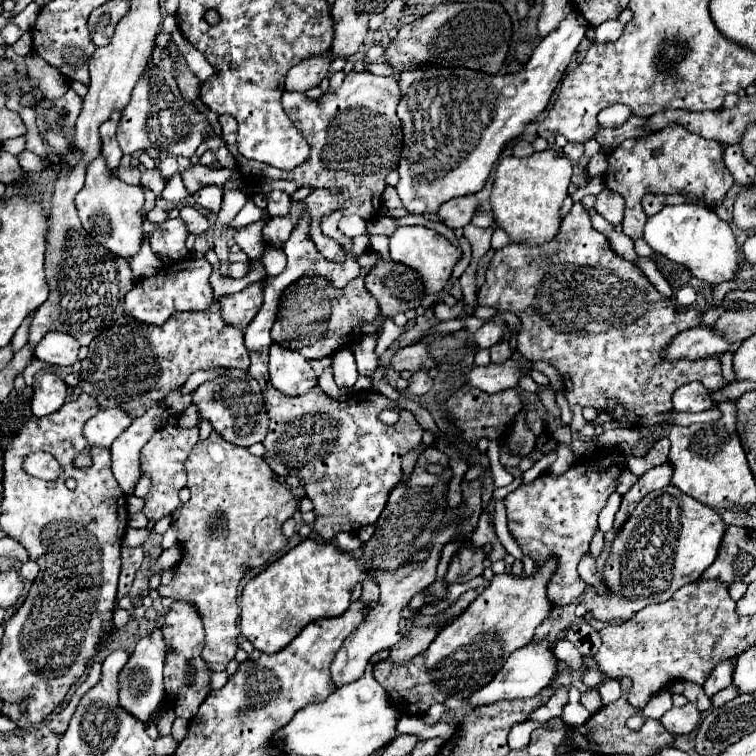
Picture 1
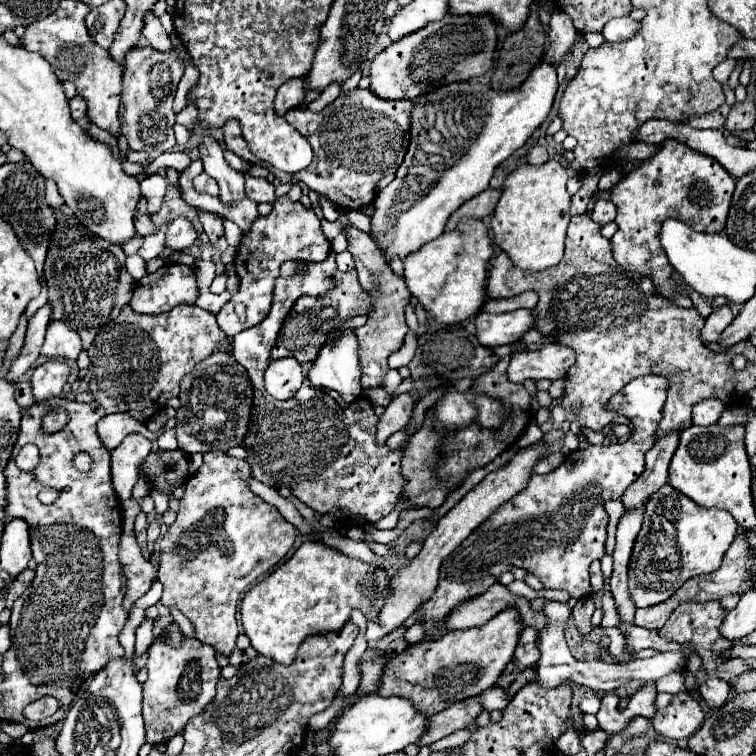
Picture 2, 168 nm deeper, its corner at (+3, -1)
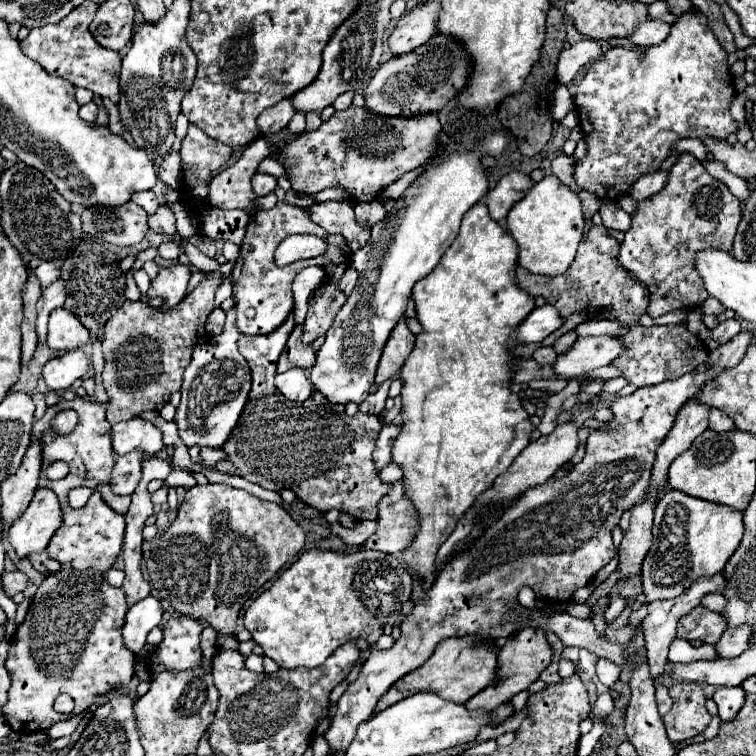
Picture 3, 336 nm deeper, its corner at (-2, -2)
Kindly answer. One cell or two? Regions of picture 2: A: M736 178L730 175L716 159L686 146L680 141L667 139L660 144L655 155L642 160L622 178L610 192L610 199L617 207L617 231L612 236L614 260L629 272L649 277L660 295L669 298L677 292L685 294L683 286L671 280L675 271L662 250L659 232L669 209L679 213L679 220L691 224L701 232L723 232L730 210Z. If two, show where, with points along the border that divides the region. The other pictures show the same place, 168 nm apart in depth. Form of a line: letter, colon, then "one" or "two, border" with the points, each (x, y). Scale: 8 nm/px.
A: one

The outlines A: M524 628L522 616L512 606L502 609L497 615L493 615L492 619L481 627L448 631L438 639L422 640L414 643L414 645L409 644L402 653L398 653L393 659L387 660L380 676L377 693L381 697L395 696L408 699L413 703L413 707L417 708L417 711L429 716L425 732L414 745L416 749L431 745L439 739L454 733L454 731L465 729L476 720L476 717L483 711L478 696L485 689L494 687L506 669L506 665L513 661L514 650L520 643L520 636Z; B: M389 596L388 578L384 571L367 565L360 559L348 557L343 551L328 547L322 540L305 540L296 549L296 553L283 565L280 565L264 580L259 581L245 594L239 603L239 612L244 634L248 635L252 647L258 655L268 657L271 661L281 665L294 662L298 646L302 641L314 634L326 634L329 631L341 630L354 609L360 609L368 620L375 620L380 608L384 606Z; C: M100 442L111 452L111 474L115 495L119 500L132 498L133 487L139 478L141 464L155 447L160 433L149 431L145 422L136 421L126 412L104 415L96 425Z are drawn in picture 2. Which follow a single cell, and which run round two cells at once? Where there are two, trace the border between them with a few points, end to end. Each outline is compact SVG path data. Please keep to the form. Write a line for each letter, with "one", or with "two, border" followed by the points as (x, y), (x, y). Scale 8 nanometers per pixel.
A: two, border (477, 697), (470, 696), (452, 702), (447, 707), (429, 716)
B: one
C: two, border (154, 443), (144, 434), (133, 432), (129, 433), (111, 452)

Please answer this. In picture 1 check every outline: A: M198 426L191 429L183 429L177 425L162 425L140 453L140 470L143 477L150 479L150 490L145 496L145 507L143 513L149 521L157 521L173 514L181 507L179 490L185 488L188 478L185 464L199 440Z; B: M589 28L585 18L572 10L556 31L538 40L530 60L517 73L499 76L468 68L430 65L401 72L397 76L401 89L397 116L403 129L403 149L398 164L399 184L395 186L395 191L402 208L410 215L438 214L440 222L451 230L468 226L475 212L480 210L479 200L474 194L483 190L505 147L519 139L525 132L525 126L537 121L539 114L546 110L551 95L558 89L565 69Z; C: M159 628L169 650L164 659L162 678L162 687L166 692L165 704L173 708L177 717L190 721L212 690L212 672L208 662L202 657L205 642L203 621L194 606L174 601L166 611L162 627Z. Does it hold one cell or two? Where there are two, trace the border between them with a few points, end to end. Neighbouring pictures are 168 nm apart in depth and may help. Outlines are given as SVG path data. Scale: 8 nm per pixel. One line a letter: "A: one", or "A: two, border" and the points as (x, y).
A: one
B: two, border (473, 195), (461, 195), (448, 199), (439, 207), (438, 213)
C: one

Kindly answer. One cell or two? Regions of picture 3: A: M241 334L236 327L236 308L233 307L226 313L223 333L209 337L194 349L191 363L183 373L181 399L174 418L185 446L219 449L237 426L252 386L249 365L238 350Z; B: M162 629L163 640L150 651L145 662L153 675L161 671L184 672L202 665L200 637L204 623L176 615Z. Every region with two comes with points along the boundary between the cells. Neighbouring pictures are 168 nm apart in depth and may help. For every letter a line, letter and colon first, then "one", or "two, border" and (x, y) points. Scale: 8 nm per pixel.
A: one
B: one

